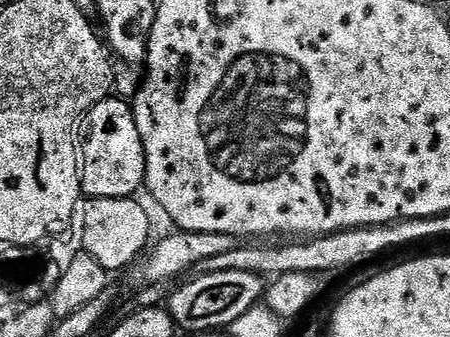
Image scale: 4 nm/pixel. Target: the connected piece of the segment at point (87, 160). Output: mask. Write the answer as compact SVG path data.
M110 96L89 109L87 123L89 135L79 150L79 169L81 172L81 192L86 199L91 198L132 198L145 185L145 149L135 124L133 107L126 99Z

